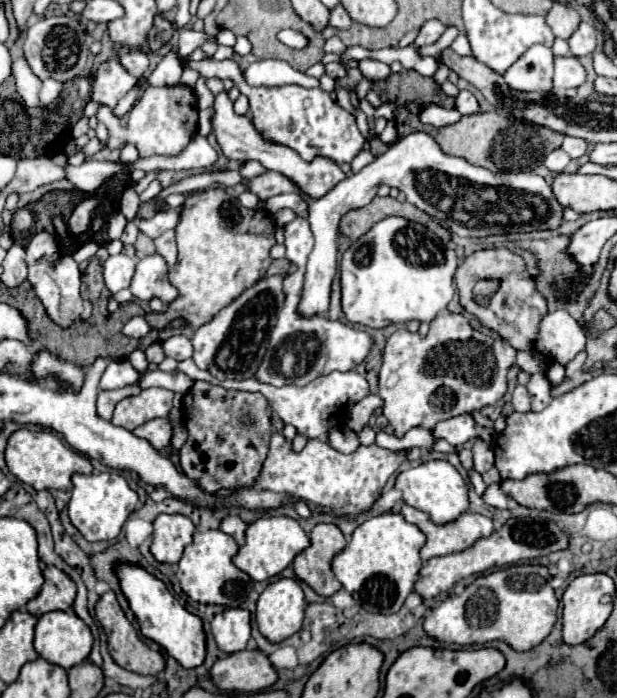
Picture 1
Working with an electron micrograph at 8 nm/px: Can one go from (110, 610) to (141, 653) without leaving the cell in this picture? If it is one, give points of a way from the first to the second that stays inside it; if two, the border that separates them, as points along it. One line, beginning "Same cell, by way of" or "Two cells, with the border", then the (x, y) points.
Same cell, by way of (133, 654)

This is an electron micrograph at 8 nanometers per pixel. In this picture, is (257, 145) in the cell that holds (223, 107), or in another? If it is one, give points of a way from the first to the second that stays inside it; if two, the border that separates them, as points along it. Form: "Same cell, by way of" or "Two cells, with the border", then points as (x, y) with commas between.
Same cell, by way of (237, 121)

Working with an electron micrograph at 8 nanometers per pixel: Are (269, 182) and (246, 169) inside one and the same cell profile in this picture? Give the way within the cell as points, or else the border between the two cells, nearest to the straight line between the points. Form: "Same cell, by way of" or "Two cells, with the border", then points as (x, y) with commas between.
Two cells, with the border (243, 178), (249, 180), (254, 179), (256, 177), (259, 177), (260, 175), (263, 175), (267, 170)

